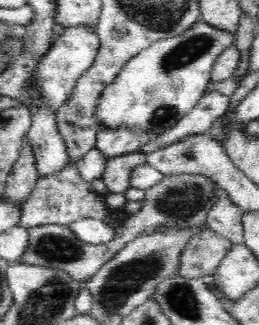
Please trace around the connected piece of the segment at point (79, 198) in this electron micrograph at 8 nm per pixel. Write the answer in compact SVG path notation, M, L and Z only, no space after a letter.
M70 162L61 173L41 177L38 179L33 191L26 197L23 203L23 213L18 226L23 229L31 229L37 225L64 225L69 226L79 219L95 218L111 224L115 233L124 226L121 216L124 210L111 210L105 202L105 197L81 181L77 168Z

